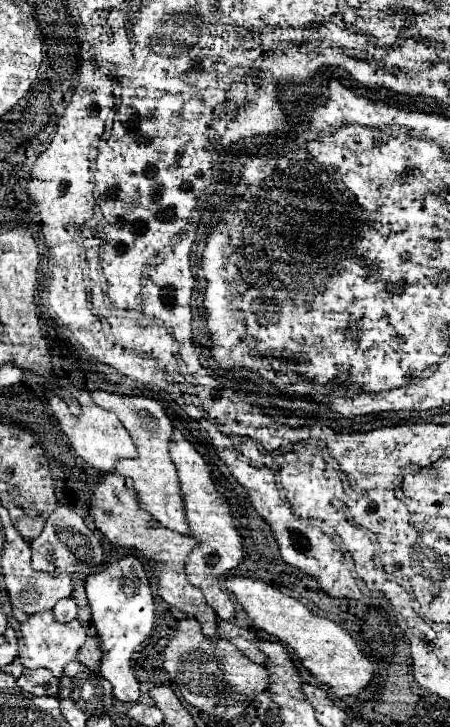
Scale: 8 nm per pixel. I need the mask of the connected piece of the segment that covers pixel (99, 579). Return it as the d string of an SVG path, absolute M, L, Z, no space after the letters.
M135 556L117 558L107 564L103 572L89 576L85 588L103 652L101 676L111 682L117 700L135 702L139 698L139 682L131 672L131 654L149 637L155 620L155 602L151 596L143 562Z

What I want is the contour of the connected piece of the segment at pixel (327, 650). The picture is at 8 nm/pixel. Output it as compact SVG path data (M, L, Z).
M227 576L227 590L237 598L243 606L251 622L257 630L265 630L283 642L293 658L297 658L309 674L327 686L337 698L353 696L361 692L373 678L373 662L359 650L359 644L353 636L349 636L341 626L331 620L319 618L311 614L299 600L285 596L281 590L265 584L263 580L243 578L243 576Z

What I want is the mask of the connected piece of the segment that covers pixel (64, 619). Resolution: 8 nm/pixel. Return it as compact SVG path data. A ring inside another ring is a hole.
M67 598L67 600L59 600L55 606L53 606L53 616L57 622L61 624L67 624L71 620L77 618L77 604L73 598Z

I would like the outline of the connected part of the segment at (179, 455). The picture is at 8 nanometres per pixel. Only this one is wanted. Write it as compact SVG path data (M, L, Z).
M173 428L169 452L171 452L171 462L177 468L179 488L181 488L181 496L183 496L183 508L185 508L189 532L197 540L197 546L193 548L189 558L185 560L187 580L205 594L207 604L217 610L217 616L227 620L235 614L235 606L233 606L229 594L223 590L221 580L229 570L233 570L243 560L243 556L241 556L241 536L235 528L235 518L231 514L231 508L227 504L225 496L215 490L215 486L213 486L213 482L207 474L205 460L183 438L183 434L177 428Z

